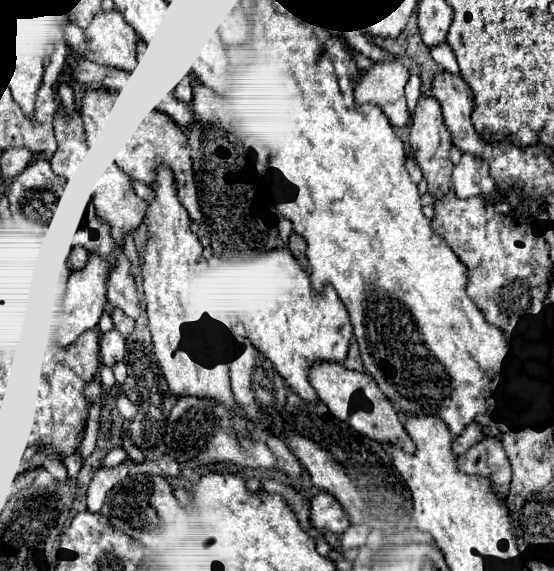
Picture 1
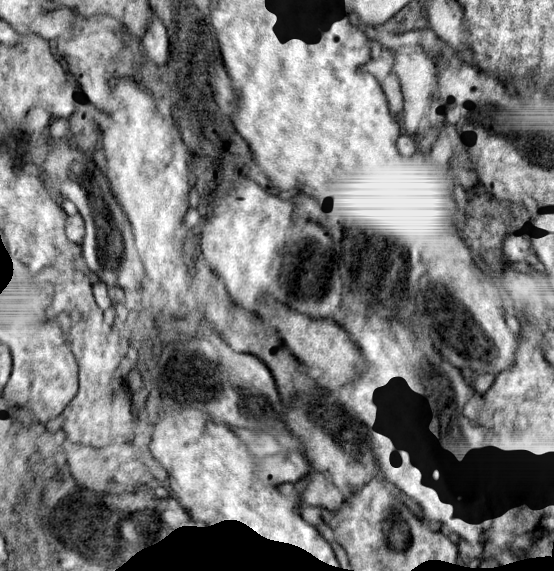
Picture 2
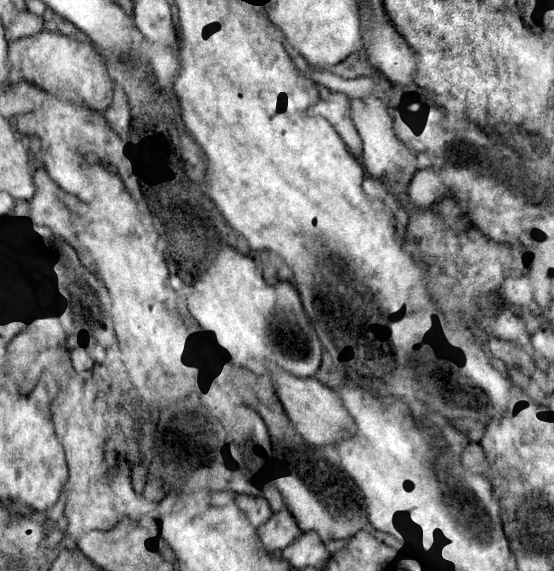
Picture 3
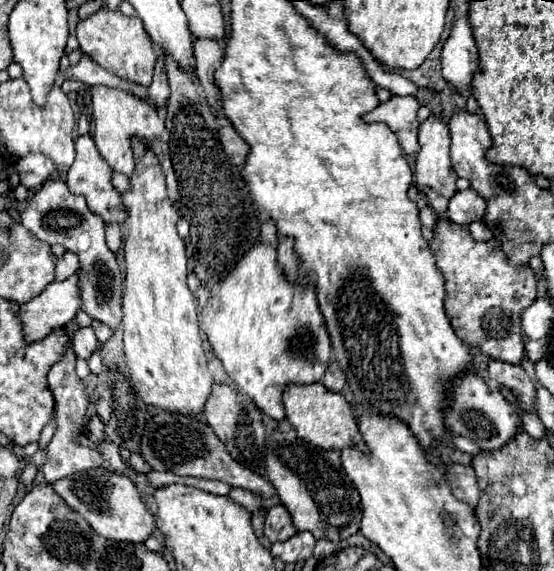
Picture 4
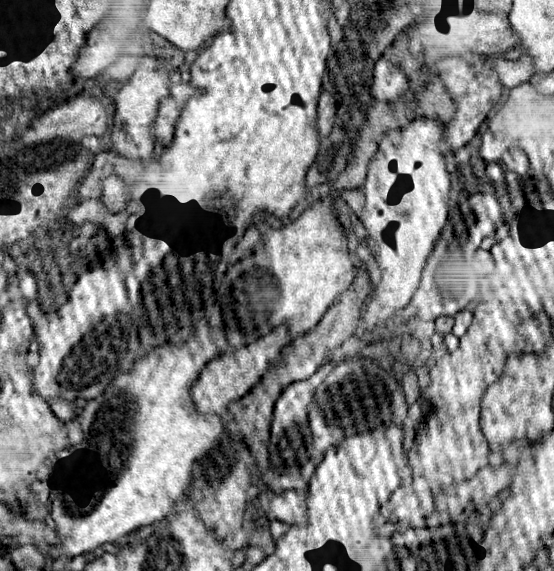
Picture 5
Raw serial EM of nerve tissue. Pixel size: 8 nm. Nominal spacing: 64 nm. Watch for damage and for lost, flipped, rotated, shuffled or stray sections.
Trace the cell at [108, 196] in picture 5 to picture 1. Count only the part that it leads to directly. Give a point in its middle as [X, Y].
[470, 178]

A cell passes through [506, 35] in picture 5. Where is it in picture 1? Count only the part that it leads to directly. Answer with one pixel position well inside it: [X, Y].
[107, 39]

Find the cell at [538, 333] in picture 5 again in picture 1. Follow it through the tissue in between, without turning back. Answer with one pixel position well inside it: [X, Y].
[84, 295]

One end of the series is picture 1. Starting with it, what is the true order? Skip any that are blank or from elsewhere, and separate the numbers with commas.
1, 4, 3, 2, 5

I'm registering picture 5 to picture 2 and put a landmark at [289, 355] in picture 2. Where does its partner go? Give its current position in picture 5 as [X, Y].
[256, 387]

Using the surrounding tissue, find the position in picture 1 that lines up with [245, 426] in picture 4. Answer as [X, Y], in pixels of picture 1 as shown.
[268, 394]

